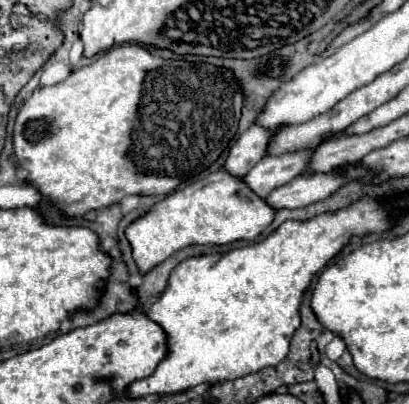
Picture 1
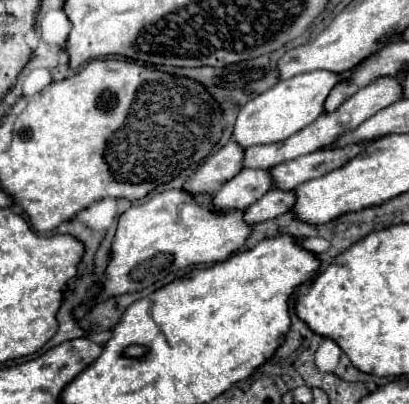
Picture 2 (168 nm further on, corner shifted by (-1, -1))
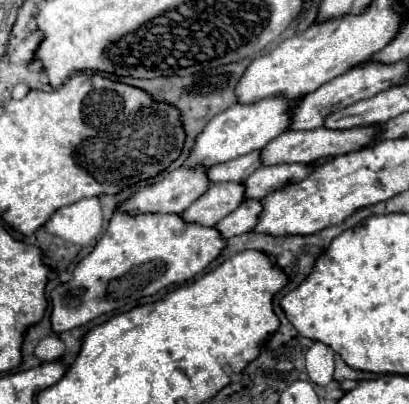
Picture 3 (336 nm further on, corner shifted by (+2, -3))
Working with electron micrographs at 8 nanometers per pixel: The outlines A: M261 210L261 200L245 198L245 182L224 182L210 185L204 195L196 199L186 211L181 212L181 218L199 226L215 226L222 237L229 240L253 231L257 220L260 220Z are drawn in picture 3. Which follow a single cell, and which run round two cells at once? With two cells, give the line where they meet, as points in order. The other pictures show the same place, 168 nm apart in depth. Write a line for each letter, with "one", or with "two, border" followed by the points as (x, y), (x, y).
A: two, border (245, 198), (234, 210), (226, 214), (214, 225)

